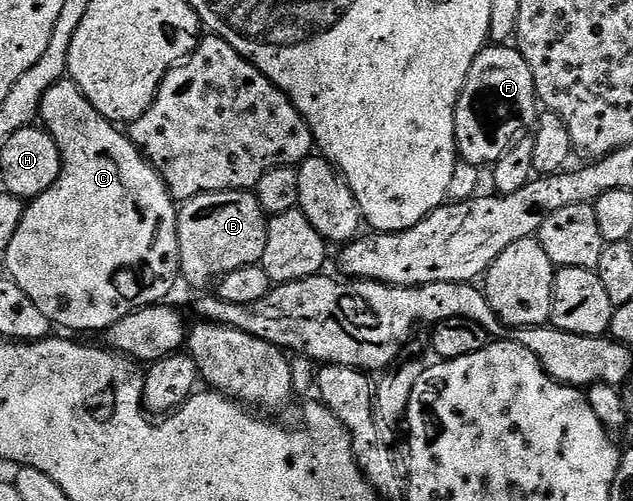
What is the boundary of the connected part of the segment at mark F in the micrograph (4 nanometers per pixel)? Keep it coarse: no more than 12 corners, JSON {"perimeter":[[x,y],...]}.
{"perimeter":[[516,46],[475,57],[455,109],[458,156],[497,163],[539,100]]}

